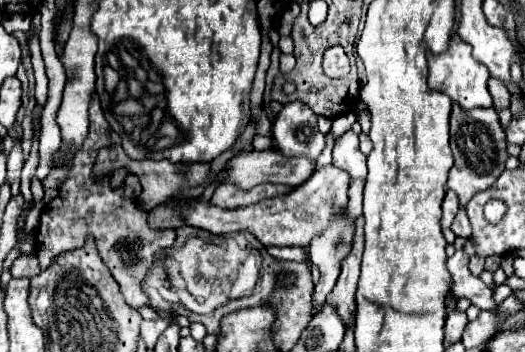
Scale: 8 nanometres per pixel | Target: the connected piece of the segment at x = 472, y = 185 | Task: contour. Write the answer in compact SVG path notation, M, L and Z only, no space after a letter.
M454 104L452 114L450 114L450 148L454 156L454 166L450 168L450 178L448 178L448 188L456 192L460 200L460 210L452 222L452 232L456 236L468 238L470 236L470 222L464 206L468 200L482 192L488 190L498 174L502 174L504 164L508 160L508 150L506 150L506 134L500 126L498 112L494 108L474 108L474 110L462 110L458 104Z

